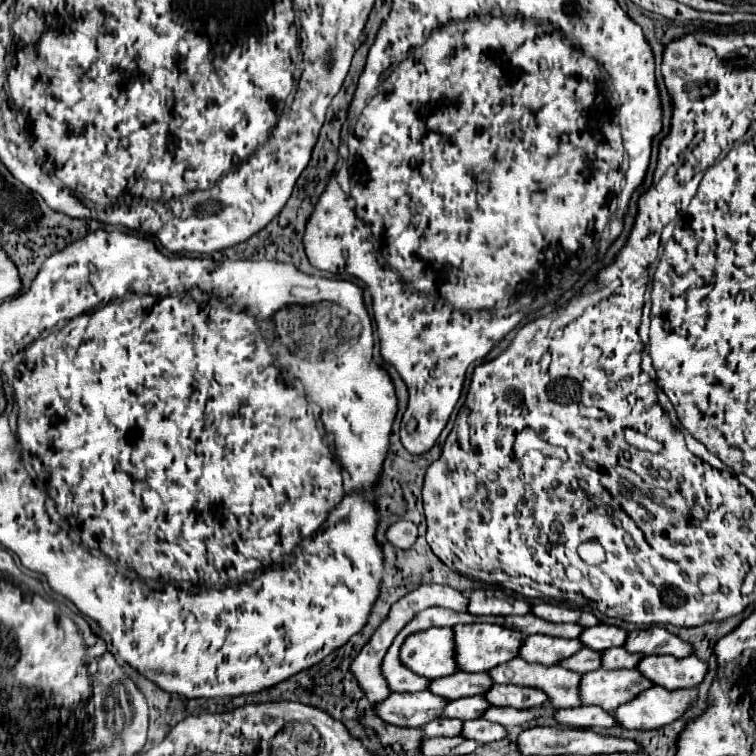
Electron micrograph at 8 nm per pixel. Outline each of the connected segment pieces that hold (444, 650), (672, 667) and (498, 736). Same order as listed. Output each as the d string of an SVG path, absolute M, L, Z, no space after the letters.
M430 628L410 636L400 650L400 658L412 672L436 680L460 670L454 648L456 642L452 628Z
M646 656L640 662L640 672L668 690L694 688L708 674L708 662L698 656L688 656L684 660L676 660L674 656Z
M466 720L464 722L464 732L462 736L468 736L470 740L488 744L488 742L496 742L496 740L504 740L508 736L508 728L488 722L488 720Z

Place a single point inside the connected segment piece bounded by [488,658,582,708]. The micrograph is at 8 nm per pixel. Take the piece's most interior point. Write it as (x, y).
(560, 685)

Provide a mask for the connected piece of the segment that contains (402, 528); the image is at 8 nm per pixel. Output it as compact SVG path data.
M396 522L396 524L390 526L386 536L394 546L408 550L408 548L412 548L416 544L418 526L414 522Z

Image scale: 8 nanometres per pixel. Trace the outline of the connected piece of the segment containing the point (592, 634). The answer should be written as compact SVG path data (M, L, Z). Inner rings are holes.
M600 624L600 626L586 628L584 636L580 636L580 640L584 640L584 644L588 648L596 648L598 652L602 652L602 650L608 650L608 648L624 646L626 640L628 640L628 632L618 628L618 626Z

